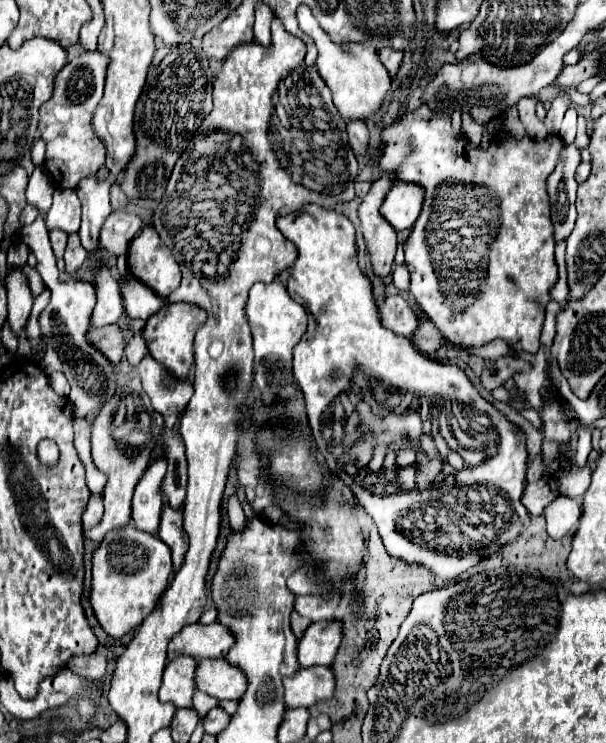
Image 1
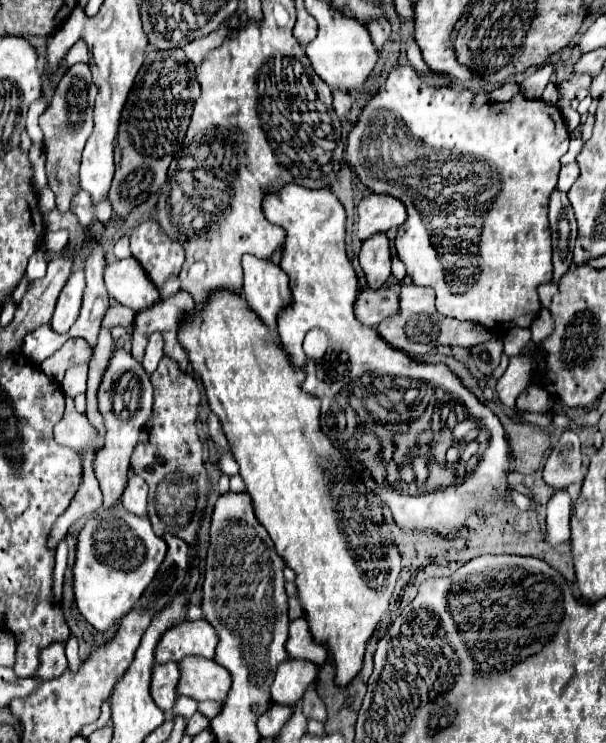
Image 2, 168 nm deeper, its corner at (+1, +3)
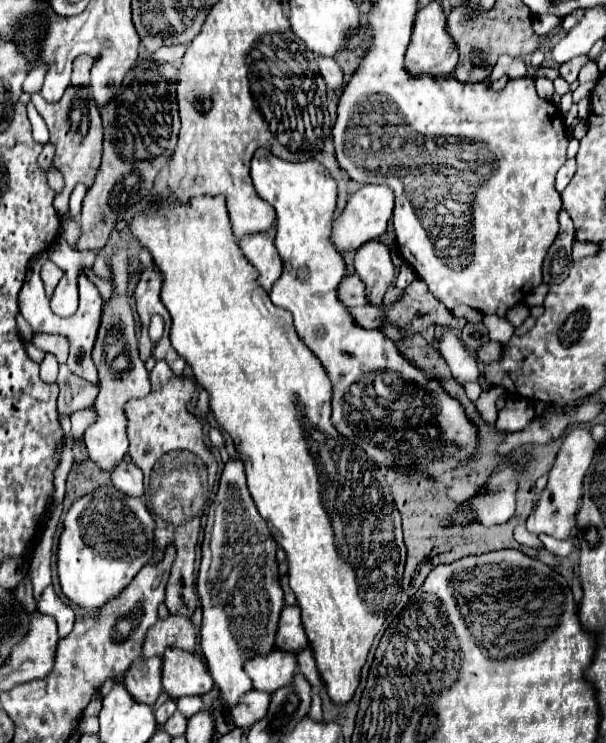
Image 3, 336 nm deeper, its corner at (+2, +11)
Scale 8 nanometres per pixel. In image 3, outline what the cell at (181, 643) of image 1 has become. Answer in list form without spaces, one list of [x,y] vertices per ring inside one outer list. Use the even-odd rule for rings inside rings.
[[[169,615],[167,619],[157,619],[157,623],[149,627],[143,639],[143,657],[161,657],[167,647],[195,651],[195,627],[189,617]]]

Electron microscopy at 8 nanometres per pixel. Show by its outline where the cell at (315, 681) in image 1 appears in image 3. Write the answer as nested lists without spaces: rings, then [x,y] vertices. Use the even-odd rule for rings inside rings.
[[[273,649],[271,653],[253,657],[251,661],[245,663],[245,671],[253,681],[253,689],[265,693],[273,693],[275,689],[287,685],[295,669],[297,669],[295,653],[287,653],[281,649]]]

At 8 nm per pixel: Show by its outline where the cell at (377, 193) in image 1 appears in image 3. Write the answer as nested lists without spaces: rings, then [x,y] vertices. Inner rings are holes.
[[[369,241],[363,245],[355,253],[355,271],[365,285],[369,305],[383,307],[383,295],[395,277],[395,267],[387,245],[379,241]]]

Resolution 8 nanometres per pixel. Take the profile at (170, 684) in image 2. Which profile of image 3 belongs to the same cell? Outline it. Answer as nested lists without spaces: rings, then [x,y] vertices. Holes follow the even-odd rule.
[[[137,657],[131,663],[131,669],[127,669],[123,683],[135,701],[145,703],[145,705],[155,705],[159,693],[163,691],[159,665],[161,665],[159,657],[151,657],[151,659]]]

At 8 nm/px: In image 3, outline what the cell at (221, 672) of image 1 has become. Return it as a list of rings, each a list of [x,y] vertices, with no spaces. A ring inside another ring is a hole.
[[[169,647],[161,657],[163,691],[179,699],[183,695],[205,695],[213,689],[213,679],[207,665],[195,653],[179,647]]]

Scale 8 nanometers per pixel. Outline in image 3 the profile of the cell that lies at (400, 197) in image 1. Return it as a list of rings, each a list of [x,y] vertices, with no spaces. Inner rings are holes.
[[[363,185],[345,205],[343,213],[333,221],[331,243],[339,253],[357,251],[367,241],[379,239],[387,231],[387,223],[393,213],[393,191],[387,185]]]

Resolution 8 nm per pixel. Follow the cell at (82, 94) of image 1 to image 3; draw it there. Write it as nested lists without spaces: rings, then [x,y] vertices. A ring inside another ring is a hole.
[[[67,87],[65,95],[61,101],[55,105],[48,103],[40,93],[31,95],[31,101],[41,117],[45,119],[49,133],[51,133],[51,143],[57,147],[53,163],[65,177],[65,187],[63,191],[54,198],[53,205],[59,215],[69,213],[69,197],[71,191],[75,189],[77,183],[83,183],[85,187],[91,187],[97,175],[97,169],[101,165],[101,149],[103,149],[103,125],[101,125],[101,115],[99,109],[91,97],[91,93],[83,87]]]

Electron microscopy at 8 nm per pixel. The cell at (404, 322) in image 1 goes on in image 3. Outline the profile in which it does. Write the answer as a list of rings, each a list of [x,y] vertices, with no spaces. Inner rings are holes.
[[[345,275],[337,287],[337,297],[345,307],[355,305],[367,305],[363,283],[359,281],[359,275]]]

